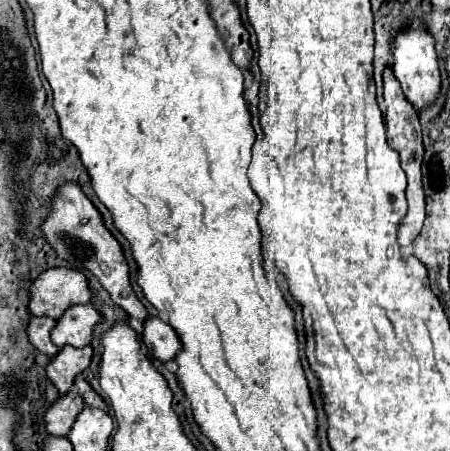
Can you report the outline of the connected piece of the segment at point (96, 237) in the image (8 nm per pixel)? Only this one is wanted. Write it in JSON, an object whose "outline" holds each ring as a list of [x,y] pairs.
{"outline":[[[70,182],[60,188],[60,194],[56,194],[56,202],[52,204],[52,214],[44,222],[42,230],[44,230],[48,244],[56,250],[56,254],[76,268],[86,266],[100,280],[100,284],[110,292],[114,304],[118,304],[128,316],[138,318],[140,322],[144,322],[148,318],[144,304],[136,298],[136,294],[130,286],[130,266],[124,258],[124,252],[122,252],[118,240],[104,226],[100,212],[84,196],[84,192],[78,184]]]}

